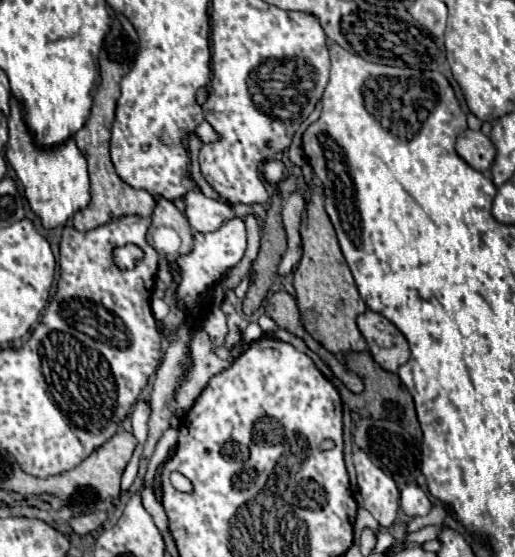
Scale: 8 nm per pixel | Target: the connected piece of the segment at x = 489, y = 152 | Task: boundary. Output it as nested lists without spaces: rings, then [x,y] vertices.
[[[471,129],[463,131],[457,137],[455,151],[465,163],[469,163],[473,169],[481,173],[487,173],[495,159],[495,147],[491,139],[485,137],[481,131],[471,131]]]

